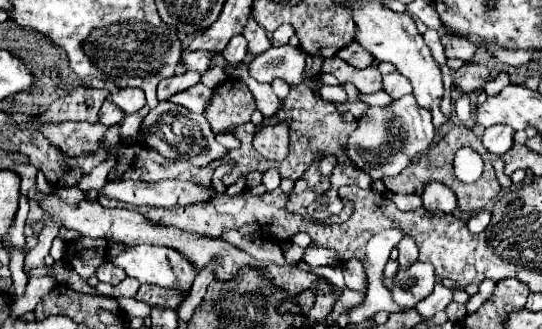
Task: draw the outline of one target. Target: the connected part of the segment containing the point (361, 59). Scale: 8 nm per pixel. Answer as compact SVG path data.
M352 41L352 43L346 45L344 49L340 49L336 55L338 55L340 59L344 59L346 63L350 63L352 67L358 67L358 69L368 67L368 65L374 61L374 57L372 57L368 51L364 51L362 45L356 45L356 41Z

